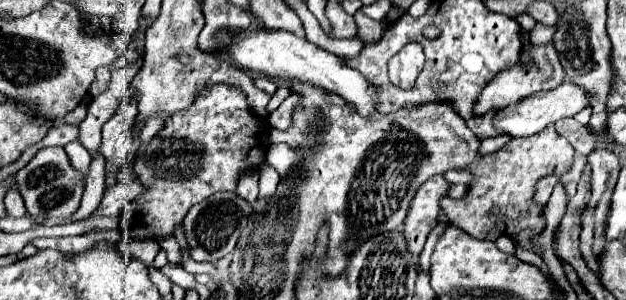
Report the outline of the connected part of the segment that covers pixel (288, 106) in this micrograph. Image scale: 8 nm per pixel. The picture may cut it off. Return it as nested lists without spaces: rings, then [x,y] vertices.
[[[295,90],[285,98],[285,102],[273,112],[273,114],[269,114],[269,122],[271,122],[271,126],[273,128],[277,128],[277,130],[287,130],[287,128],[291,128],[291,124],[293,124],[293,112],[297,110],[297,104],[301,102],[299,98],[303,98],[301,94],[295,94]]]

